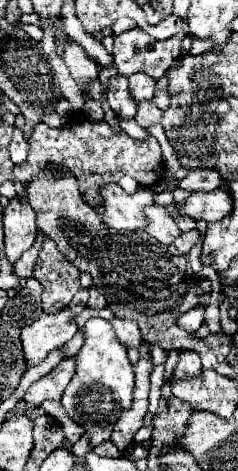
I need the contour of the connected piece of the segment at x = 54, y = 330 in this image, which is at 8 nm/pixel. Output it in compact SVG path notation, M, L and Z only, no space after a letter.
M79 289L73 303L55 315L43 313L35 323L21 329L27 367L39 365L49 351L63 347L77 331L75 318L85 309L89 289Z

